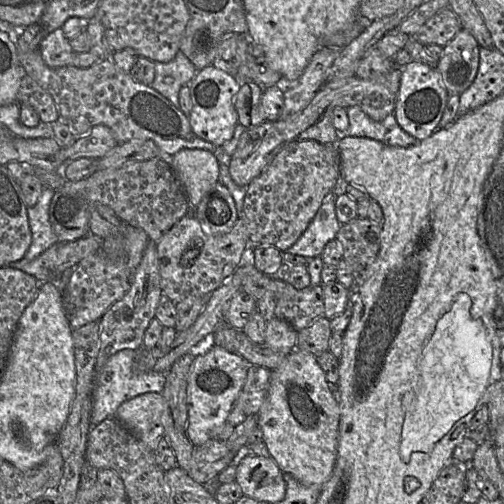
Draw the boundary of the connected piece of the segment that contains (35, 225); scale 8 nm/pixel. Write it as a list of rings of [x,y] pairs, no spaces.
[[[43,187],[42,194],[33,207],[27,209],[32,241],[23,259],[32,261],[44,253],[48,248],[58,243],[58,237],[53,231],[49,209],[55,191]]]

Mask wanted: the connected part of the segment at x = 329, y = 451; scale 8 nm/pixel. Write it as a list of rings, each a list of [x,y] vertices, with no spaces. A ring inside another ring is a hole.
[[[293,349],[282,362],[271,371],[270,386],[266,400],[257,416],[258,427],[263,433],[270,457],[282,472],[291,474],[304,485],[323,485],[331,478],[336,464],[339,443],[339,403],[329,389],[325,373],[316,357],[310,352]]]

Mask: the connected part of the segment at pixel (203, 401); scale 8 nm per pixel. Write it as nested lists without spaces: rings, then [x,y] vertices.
[[[216,345],[195,356],[189,370],[186,396],[186,435],[194,446],[201,446],[210,440],[210,432],[227,421],[251,365],[241,356]]]

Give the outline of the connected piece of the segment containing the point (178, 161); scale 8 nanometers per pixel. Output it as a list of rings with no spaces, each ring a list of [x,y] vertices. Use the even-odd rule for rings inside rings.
[[[184,148],[168,157],[189,204],[196,207],[202,197],[219,182],[219,162],[205,149]]]

